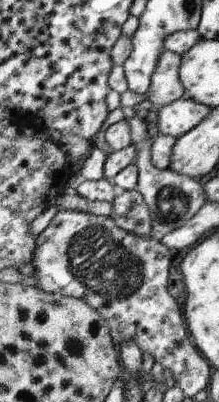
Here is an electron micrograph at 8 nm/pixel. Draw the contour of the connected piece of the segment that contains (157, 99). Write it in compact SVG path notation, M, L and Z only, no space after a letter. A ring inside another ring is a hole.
M164 48L160 52L146 92L146 98L153 104L164 107L185 96L184 88L178 75L180 60L181 55L173 51Z

